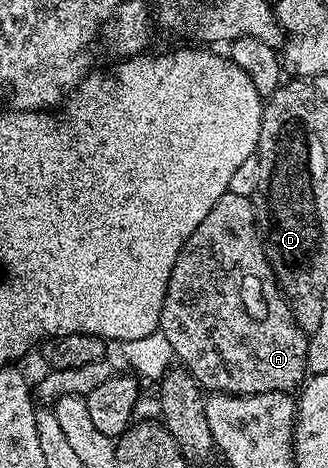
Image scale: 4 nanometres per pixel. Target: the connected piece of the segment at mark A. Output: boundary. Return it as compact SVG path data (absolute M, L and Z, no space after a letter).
M225 192L216 206L212 206L208 218L204 218L204 222L192 230L172 266L158 327L164 338L172 342L175 357L186 363L183 364L185 371L192 373L207 393L251 396L290 392L307 379L308 334L294 323L290 305L270 267L270 259L266 256L252 211L251 197Z

